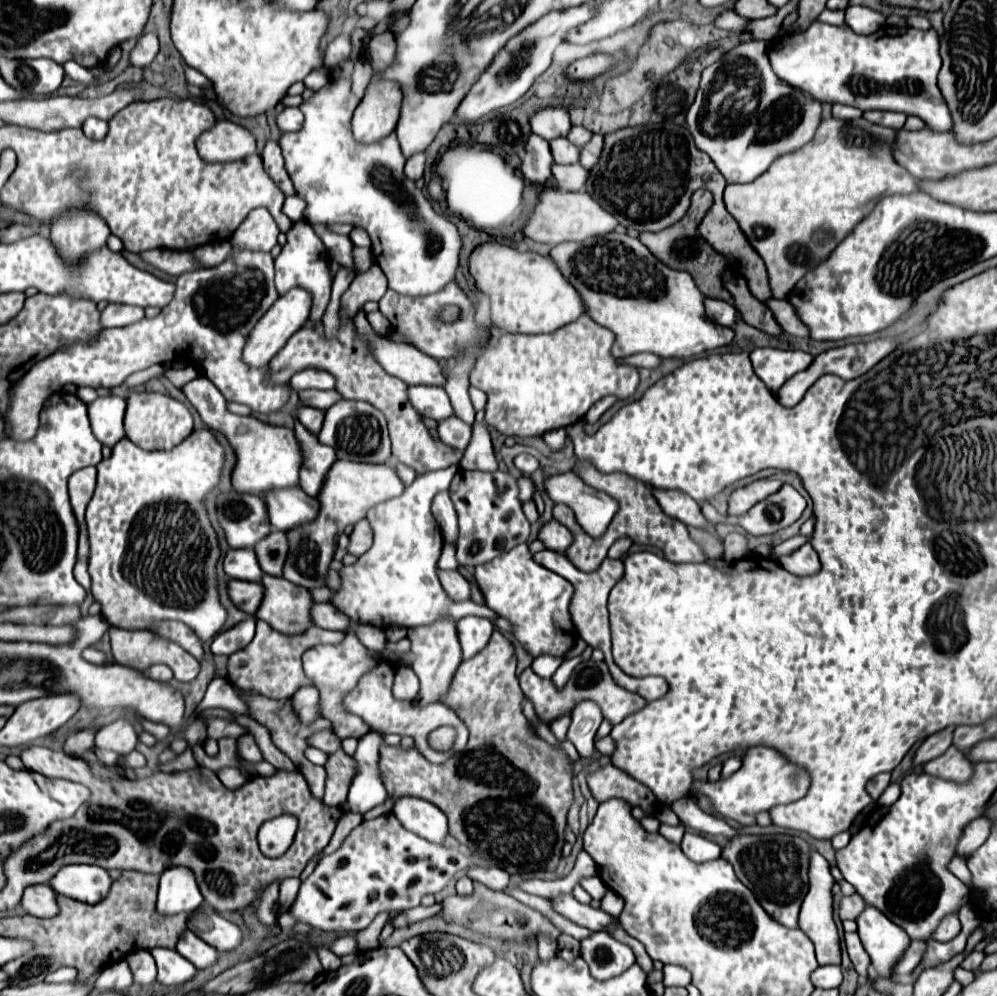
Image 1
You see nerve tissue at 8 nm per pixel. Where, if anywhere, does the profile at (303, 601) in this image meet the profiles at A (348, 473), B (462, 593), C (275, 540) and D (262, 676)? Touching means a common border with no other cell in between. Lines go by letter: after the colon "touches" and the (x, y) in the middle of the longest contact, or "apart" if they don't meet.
A: touches (294, 583)
B: apart
C: touches (272, 575)
D: touches (281, 632)

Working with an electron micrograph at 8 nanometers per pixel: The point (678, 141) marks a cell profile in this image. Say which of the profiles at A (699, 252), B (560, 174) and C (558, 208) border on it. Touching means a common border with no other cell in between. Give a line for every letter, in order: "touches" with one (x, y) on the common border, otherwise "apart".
A: touches (677, 220)
B: touches (586, 179)
C: touches (604, 208)

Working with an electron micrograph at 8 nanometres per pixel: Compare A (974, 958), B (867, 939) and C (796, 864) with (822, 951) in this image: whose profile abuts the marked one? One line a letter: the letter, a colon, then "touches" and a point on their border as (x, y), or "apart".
A: apart
B: apart
C: touches (807, 888)

